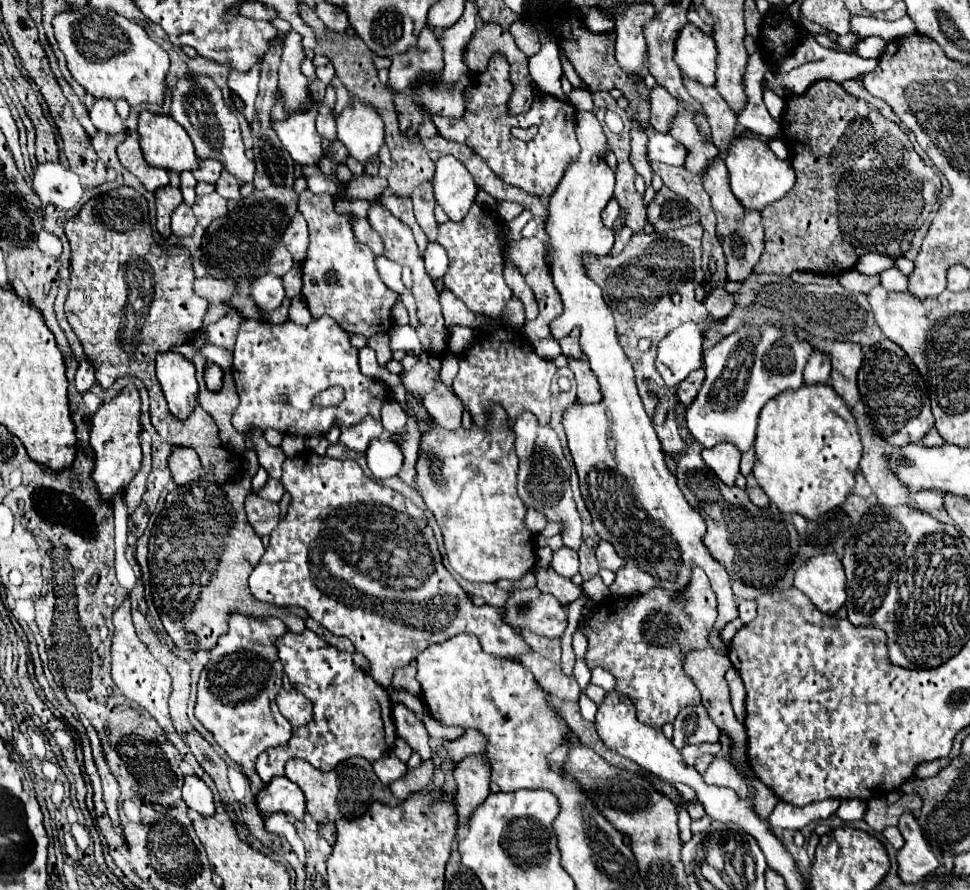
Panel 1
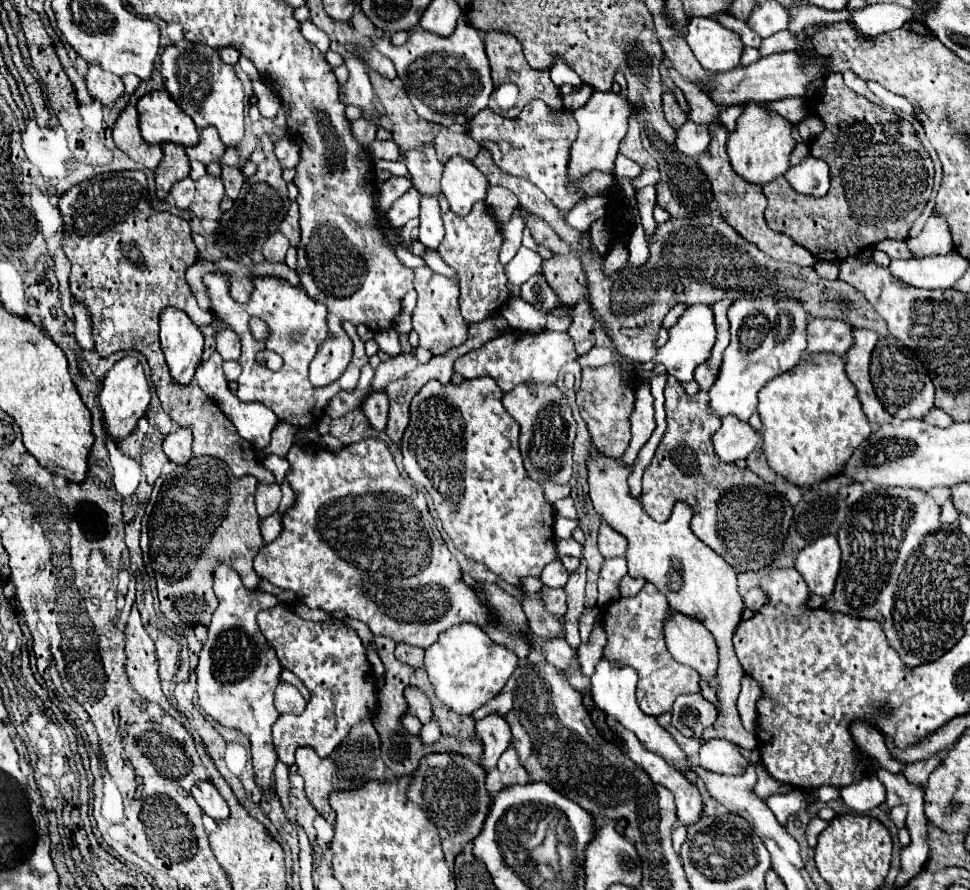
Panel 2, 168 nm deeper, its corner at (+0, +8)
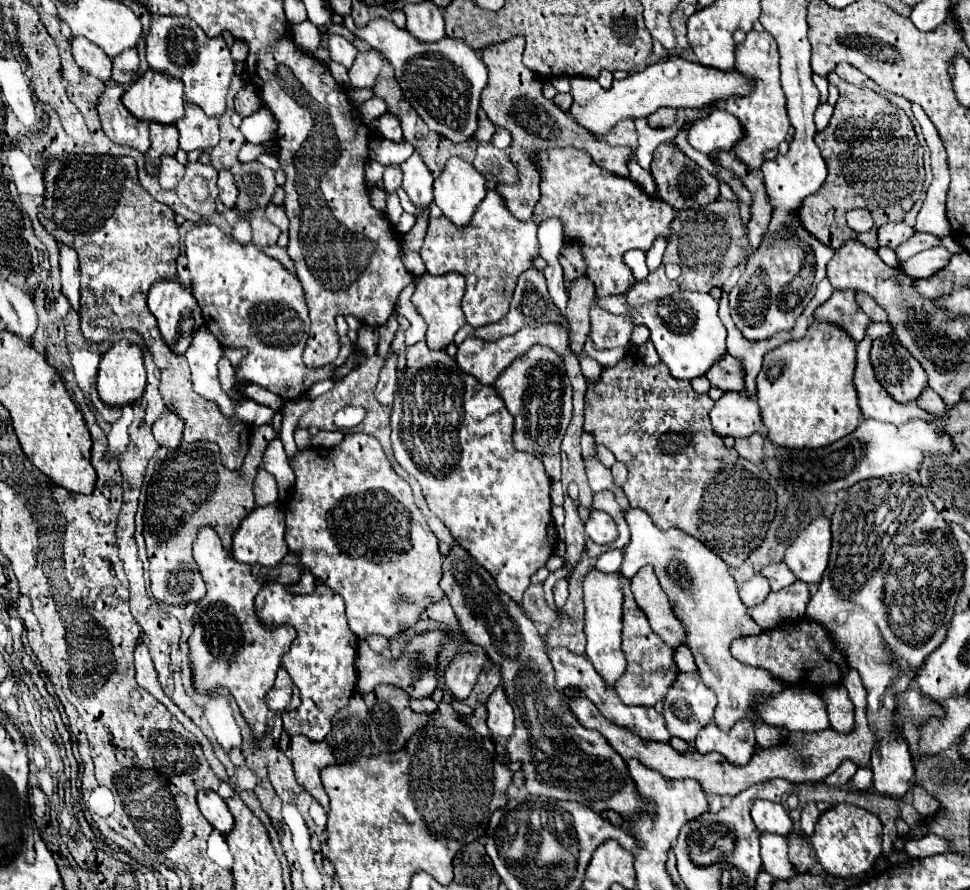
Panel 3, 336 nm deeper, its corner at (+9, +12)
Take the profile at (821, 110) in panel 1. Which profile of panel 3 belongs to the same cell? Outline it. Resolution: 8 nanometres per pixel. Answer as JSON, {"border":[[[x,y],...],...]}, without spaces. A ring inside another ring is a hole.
{"border":[[[830,73],[828,81],[840,89],[830,125],[816,135],[816,145],[824,155],[828,177],[824,185],[804,201],[800,221],[816,239],[832,249],[838,249],[844,239],[850,237],[878,249],[878,227],[890,221],[902,221],[922,193],[922,145],[918,143],[914,125],[898,105],[868,87],[840,81],[836,73]],[[852,207],[864,207],[872,213],[874,227],[868,233],[856,233],[846,227],[846,213]]]}

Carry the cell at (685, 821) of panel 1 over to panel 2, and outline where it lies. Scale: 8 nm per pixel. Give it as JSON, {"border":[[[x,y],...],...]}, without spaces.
{"border":[[[680,825],[676,829],[674,829],[672,833],[672,845],[677,854],[679,854],[682,844],[687,839],[687,830],[687,826]]]}

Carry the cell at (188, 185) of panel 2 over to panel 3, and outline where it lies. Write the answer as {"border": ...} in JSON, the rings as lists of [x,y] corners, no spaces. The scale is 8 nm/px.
{"border":[[[162,155],[160,157],[160,167],[158,167],[158,181],[160,185],[170,191],[176,189],[176,183],[182,179],[184,175],[184,165],[176,161],[176,157],[170,155]]]}

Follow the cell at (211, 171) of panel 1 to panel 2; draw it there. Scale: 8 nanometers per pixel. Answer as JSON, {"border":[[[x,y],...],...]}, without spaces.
{"border":[[[207,127],[205,131],[199,133],[197,147],[189,147],[187,157],[195,159],[203,165],[209,165],[213,161],[219,161],[223,157],[223,153],[225,153],[225,145],[221,143],[215,127]]]}

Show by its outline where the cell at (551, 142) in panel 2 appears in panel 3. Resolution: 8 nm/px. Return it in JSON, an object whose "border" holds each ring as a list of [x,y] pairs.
{"border":[[[548,149],[538,155],[542,171],[540,205],[534,207],[532,221],[538,225],[546,219],[560,219],[564,225],[566,241],[580,245],[586,261],[586,277],[594,281],[598,297],[626,293],[634,283],[630,267],[624,263],[628,249],[648,251],[658,237],[670,239],[674,207],[658,197],[646,195],[628,177],[618,177],[594,163],[588,151],[582,149]]]}

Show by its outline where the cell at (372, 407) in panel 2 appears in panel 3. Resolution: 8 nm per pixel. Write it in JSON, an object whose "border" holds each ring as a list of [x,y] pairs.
{"border":[[[390,351],[388,357],[384,359],[384,367],[380,369],[382,371],[382,379],[378,381],[376,391],[374,391],[376,399],[384,407],[390,407],[392,405],[394,393],[398,389],[398,371],[396,371],[396,365],[398,365],[398,353],[396,351]]]}

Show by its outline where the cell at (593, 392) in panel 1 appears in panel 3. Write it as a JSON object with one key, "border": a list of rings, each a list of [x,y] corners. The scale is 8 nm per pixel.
{"border":[[[628,355],[618,365],[606,367],[598,383],[590,383],[584,431],[590,431],[596,443],[606,445],[616,459],[628,467],[624,493],[628,495],[630,507],[646,511],[656,527],[664,531],[680,529],[696,537],[730,567],[740,567],[766,537],[776,511],[776,493],[760,469],[760,463],[746,461],[724,445],[708,417],[712,405],[714,401],[708,393],[700,395],[692,389],[690,381],[674,379],[664,363],[650,367],[644,365],[640,355]]]}

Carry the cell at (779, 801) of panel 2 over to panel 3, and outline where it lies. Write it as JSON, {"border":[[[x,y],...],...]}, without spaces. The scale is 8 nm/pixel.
{"border":[[[756,799],[750,813],[752,813],[752,821],[756,829],[762,833],[766,831],[766,833],[788,835],[792,831],[792,819],[788,815],[788,809],[782,807],[780,803]]]}

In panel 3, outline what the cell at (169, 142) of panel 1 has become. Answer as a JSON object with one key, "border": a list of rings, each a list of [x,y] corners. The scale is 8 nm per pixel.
{"border":[[[148,69],[140,75],[122,95],[126,109],[138,119],[156,123],[176,123],[184,115],[184,85],[180,79],[164,75],[162,71]]]}

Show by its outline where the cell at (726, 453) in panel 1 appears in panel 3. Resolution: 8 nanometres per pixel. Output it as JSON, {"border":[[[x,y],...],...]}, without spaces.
{"border":[[[726,391],[712,407],[710,419],[716,433],[722,437],[728,435],[728,437],[738,439],[738,437],[748,437],[752,433],[762,431],[762,417],[760,417],[760,407],[756,403],[756,397],[748,397],[746,393],[738,393],[738,391]]]}

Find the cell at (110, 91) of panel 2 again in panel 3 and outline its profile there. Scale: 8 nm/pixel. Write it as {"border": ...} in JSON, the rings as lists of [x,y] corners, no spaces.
{"border":[[[72,37],[70,43],[72,43],[72,55],[84,71],[96,75],[102,81],[110,79],[112,59],[98,45],[90,43],[86,37]]]}

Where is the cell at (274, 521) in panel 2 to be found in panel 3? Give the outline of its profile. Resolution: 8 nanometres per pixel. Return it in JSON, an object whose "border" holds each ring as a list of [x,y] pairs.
{"border":[[[270,503],[264,507],[256,507],[250,511],[234,533],[232,541],[232,557],[238,563],[260,563],[264,567],[276,567],[282,557],[288,553],[288,545],[284,539],[284,507],[280,503]]]}

